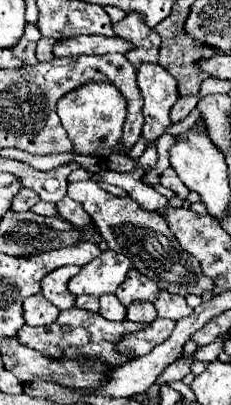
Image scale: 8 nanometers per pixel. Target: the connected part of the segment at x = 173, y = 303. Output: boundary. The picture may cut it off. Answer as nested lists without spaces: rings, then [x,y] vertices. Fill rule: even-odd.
[[[161,291],[159,299],[153,303],[155,309],[157,309],[157,315],[159,317],[167,317],[167,319],[173,319],[173,321],[179,321],[187,315],[191,315],[191,307],[185,303],[183,297],[179,295],[171,295],[167,291]]]

